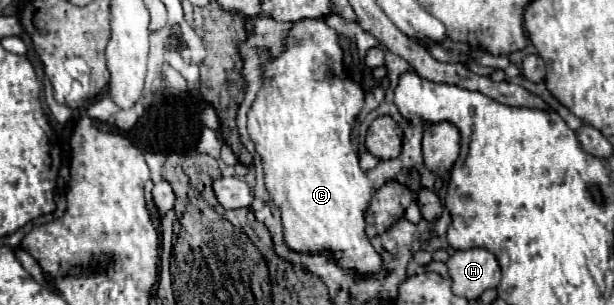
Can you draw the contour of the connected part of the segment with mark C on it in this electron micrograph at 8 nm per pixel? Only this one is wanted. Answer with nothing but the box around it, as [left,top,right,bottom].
[248,19,382,277]

